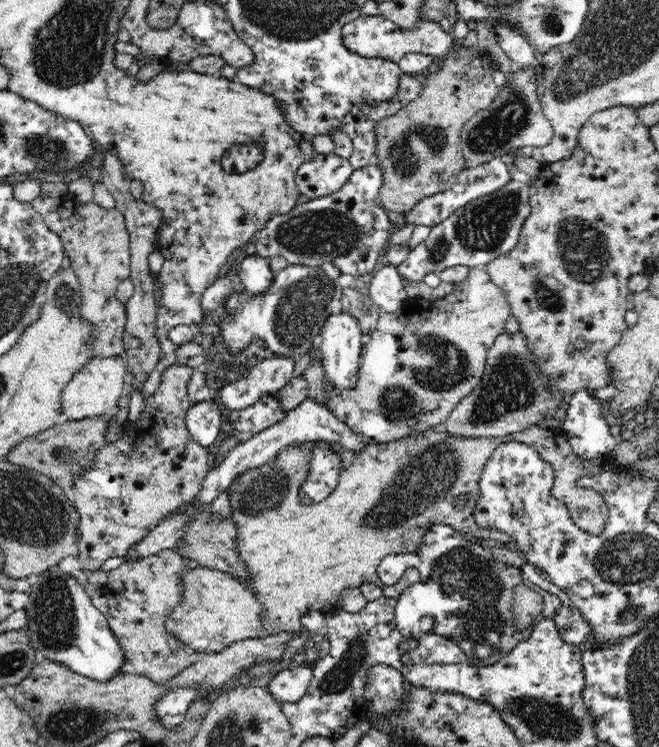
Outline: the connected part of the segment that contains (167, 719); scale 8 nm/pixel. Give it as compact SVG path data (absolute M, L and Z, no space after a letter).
M176 688L164 694L154 709L158 713L158 721L170 730L173 726L179 725L184 720L184 715L190 703L202 696L200 688Z

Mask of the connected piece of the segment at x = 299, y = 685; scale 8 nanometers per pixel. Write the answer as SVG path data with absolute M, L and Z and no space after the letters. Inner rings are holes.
M300 666L292 670L284 670L272 678L267 689L279 703L292 704L306 694L312 677L311 667Z

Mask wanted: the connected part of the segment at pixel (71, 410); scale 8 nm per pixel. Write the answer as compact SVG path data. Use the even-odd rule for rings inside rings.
M92 357L64 387L61 394L61 411L73 420L99 417L115 411L125 392L125 359L115 357Z

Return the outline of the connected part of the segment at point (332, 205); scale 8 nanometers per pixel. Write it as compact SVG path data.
M373 161L370 165L356 169L346 180L346 184L332 194L315 199L303 199L286 214L271 218L253 239L257 241L255 254L266 258L281 256L289 265L302 265L310 268L320 268L325 263L330 263L338 268L342 275L352 275L357 281L360 278L363 280L364 276L365 279L371 277L371 273L378 264L378 257L385 251L391 233L396 230L386 214L386 209L378 203L381 186L382 169L378 169L378 163Z

